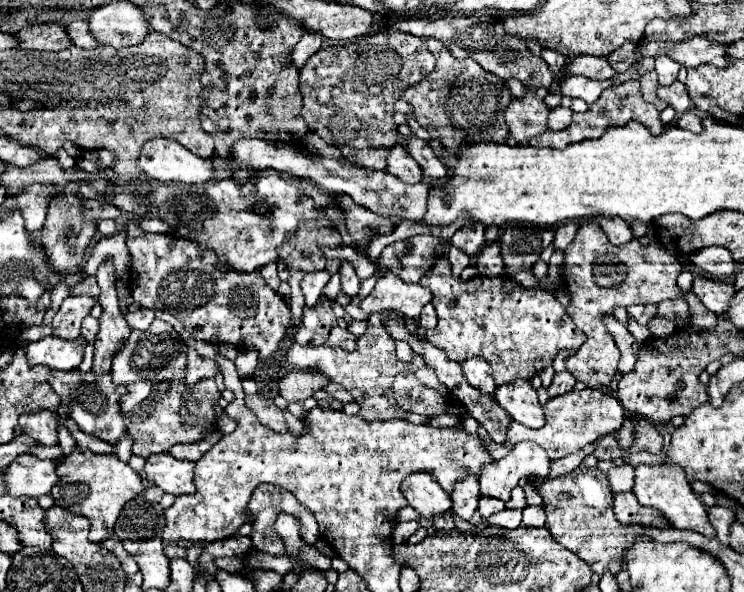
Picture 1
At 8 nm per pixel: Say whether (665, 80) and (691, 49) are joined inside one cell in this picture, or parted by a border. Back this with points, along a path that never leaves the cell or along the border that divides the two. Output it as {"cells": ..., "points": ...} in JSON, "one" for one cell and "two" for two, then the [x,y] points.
{"cells":"two","points":[[655,59],[658,56],[666,55],[683,66]]}

